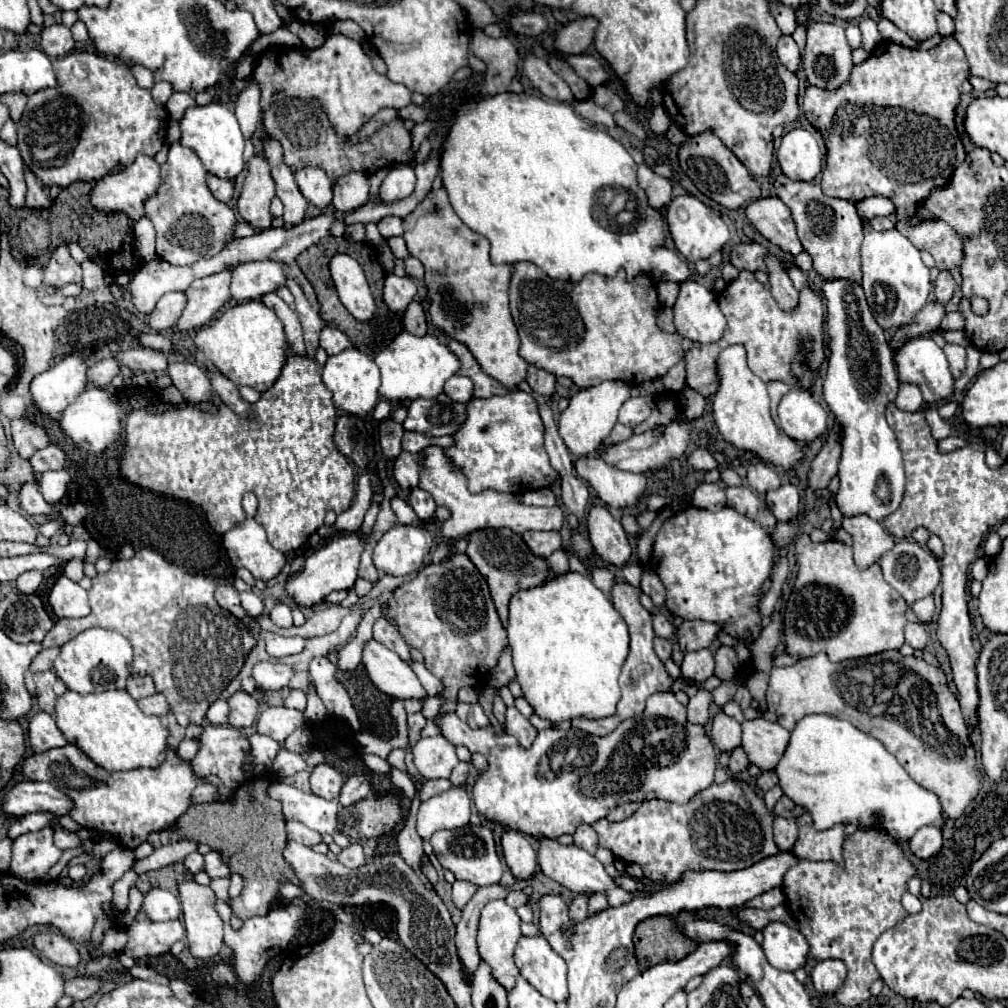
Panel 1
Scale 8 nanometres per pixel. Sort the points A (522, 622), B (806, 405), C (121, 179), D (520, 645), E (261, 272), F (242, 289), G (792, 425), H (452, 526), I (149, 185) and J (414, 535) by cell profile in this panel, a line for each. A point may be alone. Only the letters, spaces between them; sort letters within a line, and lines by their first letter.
A D
B G
C I
E F
H
J

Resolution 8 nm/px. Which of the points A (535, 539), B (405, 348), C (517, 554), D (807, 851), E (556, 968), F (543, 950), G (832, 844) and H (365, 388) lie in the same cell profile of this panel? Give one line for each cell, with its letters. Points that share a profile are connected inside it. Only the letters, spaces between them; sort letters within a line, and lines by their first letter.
A
B
C
D G
E F
H

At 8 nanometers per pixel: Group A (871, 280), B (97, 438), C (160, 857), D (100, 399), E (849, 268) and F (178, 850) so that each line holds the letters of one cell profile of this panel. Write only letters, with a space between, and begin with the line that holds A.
A
B D
C F
E

